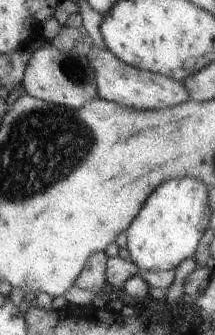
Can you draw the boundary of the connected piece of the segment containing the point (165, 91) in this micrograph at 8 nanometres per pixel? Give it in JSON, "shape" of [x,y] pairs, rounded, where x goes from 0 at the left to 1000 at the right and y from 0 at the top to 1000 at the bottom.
{"shape":[[[437,143],[409,170],[433,197],[451,278],[484,299],[633,328],[753,328],[884,299],[879,275],[847,242],[828,245],[758,221],[595,197],[502,146]]]}

